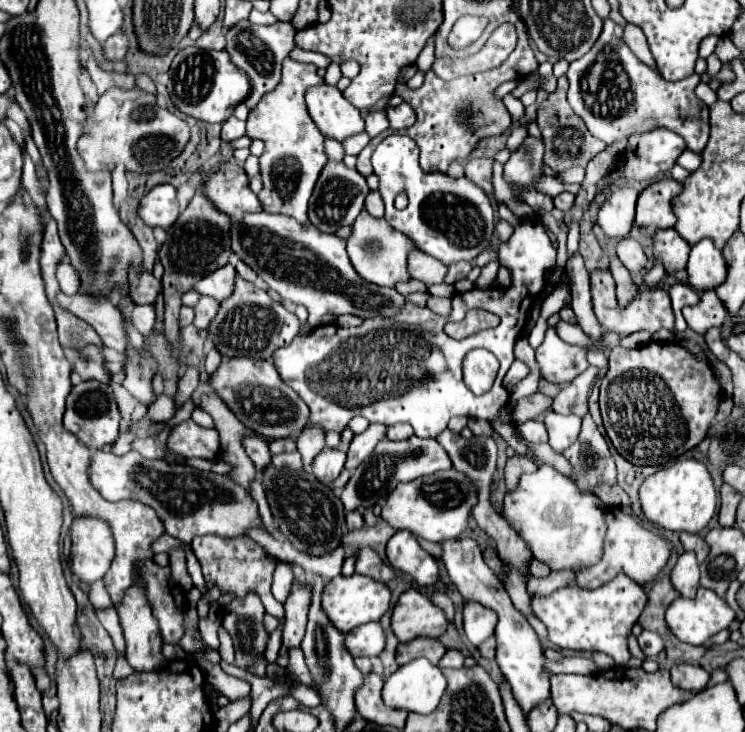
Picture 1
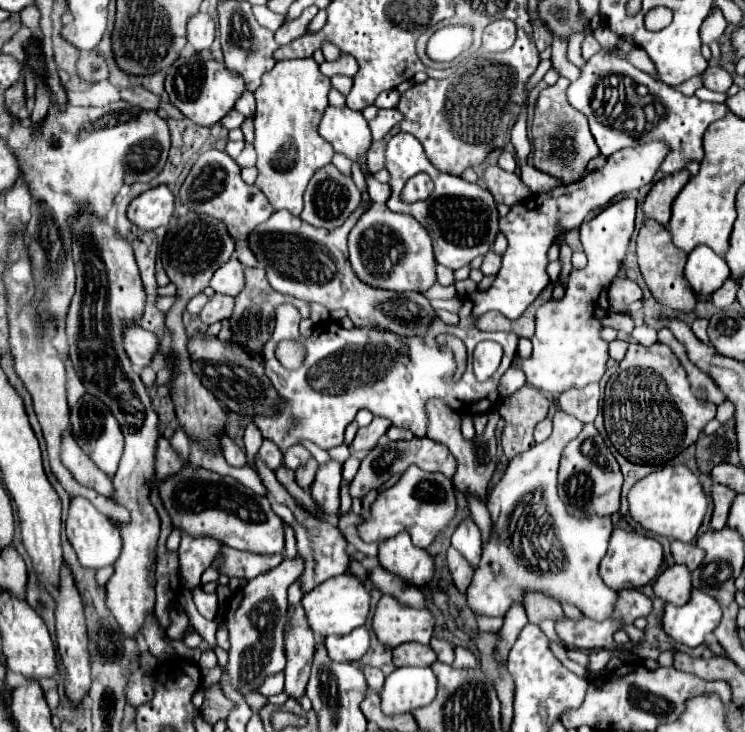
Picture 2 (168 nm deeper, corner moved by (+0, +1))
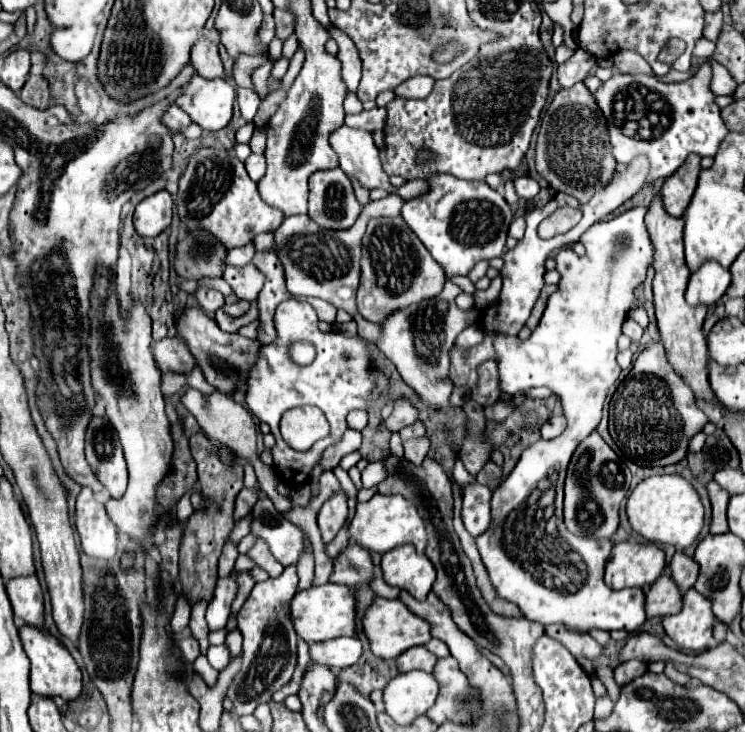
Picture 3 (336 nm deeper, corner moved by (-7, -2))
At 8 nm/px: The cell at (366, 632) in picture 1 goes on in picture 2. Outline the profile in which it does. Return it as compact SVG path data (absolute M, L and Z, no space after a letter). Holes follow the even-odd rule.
M354 628L354 632L346 636L328 636L324 640L330 658L342 662L358 662L370 648L370 632L362 628Z

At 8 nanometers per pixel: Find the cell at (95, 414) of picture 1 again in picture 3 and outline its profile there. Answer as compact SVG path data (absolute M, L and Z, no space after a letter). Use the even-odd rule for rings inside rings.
M93 417L85 439L87 461L97 479L107 487L113 499L119 499L127 489L127 465L117 431L107 419Z

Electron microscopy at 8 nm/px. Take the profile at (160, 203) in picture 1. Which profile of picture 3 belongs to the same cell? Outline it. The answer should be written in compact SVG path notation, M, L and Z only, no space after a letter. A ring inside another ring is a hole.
M157 191L155 195L143 199L133 215L135 231L141 237L157 237L165 227L171 225L173 199L167 191Z

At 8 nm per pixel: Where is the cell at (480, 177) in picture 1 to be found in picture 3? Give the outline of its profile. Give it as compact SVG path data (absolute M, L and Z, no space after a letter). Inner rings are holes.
M515 177L515 189L517 189L517 195L525 201L533 199L537 193L539 193L539 183L531 177Z

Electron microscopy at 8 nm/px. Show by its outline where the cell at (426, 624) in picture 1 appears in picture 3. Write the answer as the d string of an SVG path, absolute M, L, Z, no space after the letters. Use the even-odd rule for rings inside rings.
M375 597L373 603L369 605L369 609L365 611L361 623L363 623L363 633L369 639L369 647L371 647L373 655L377 655L381 659L395 659L403 651L417 647L417 645L425 645L431 639L429 623L425 619L417 617L415 613L411 613L399 599L391 601L391 599Z

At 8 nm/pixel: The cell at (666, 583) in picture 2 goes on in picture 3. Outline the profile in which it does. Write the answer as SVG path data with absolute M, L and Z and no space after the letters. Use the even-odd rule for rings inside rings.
M663 575L645 593L645 613L647 617L665 617L677 613L679 609L681 609L681 593L677 591L673 579Z

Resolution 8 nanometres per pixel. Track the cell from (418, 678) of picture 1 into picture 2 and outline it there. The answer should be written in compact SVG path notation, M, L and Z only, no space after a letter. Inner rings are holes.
M396 668L390 676L386 676L384 688L380 692L382 712L402 714L428 706L436 696L436 686L438 680L432 668Z

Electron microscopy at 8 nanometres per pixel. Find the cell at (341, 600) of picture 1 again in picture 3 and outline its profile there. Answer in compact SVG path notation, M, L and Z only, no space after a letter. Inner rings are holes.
M325 583L319 587L309 587L303 591L297 591L289 603L289 611L293 617L293 627L297 637L301 637L307 643L317 641L329 641L341 635L355 635L355 599L353 589L337 583Z

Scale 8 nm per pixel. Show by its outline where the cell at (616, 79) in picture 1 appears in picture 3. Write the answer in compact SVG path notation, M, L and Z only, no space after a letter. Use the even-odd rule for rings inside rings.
M701 65L697 75L681 83L663 83L655 75L623 75L615 71L593 95L607 119L617 163L629 163L633 157L645 155L651 165L647 179L655 181L657 177L673 175L689 153L713 157L729 129L721 119L721 109L715 103L709 83L709 65Z

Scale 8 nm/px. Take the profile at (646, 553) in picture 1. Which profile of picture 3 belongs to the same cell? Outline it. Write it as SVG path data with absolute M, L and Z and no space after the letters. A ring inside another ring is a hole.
M617 543L605 567L605 583L611 589L647 587L665 565L665 553L653 543Z

